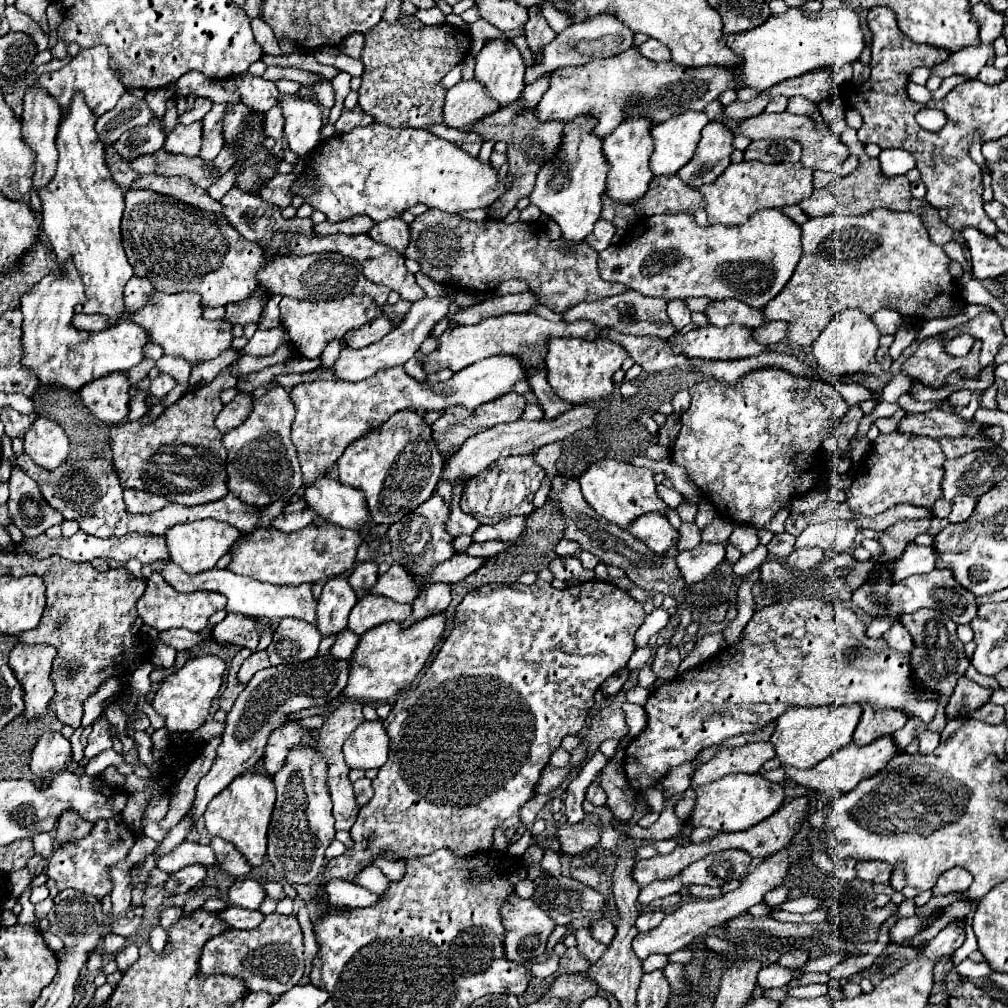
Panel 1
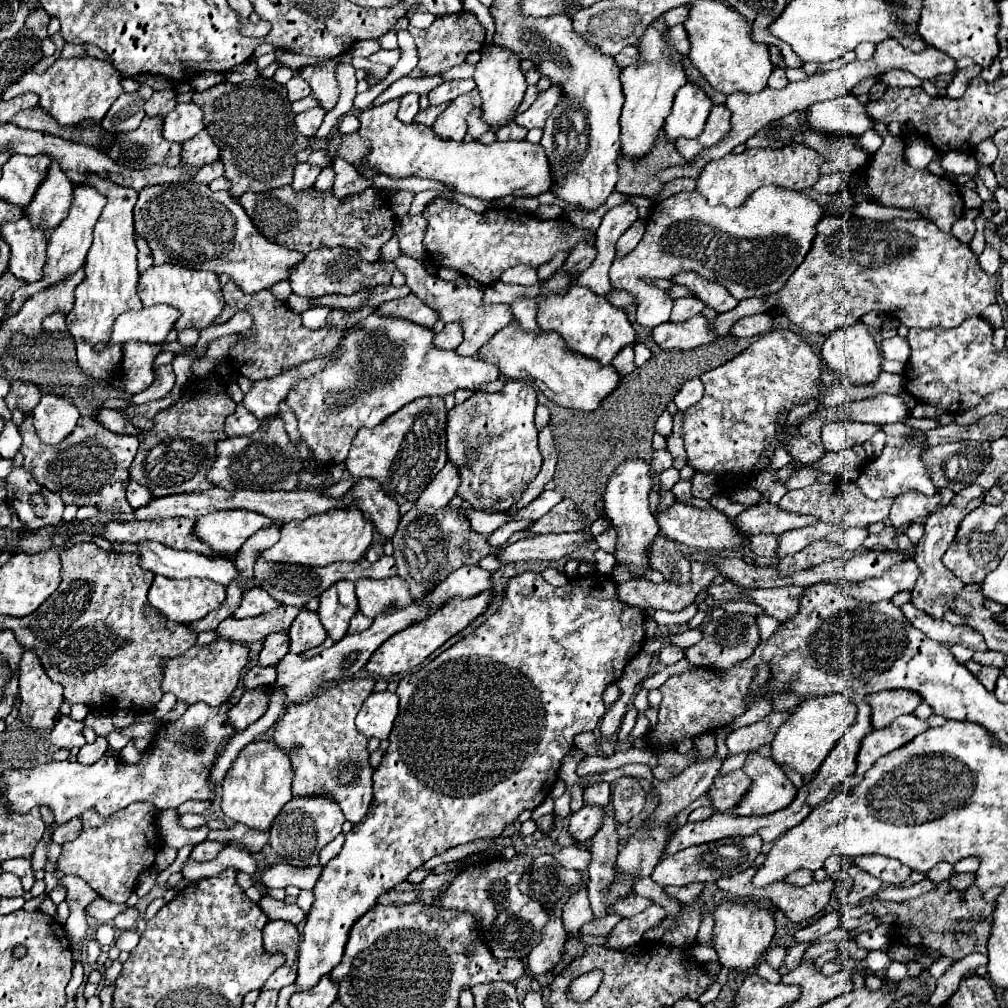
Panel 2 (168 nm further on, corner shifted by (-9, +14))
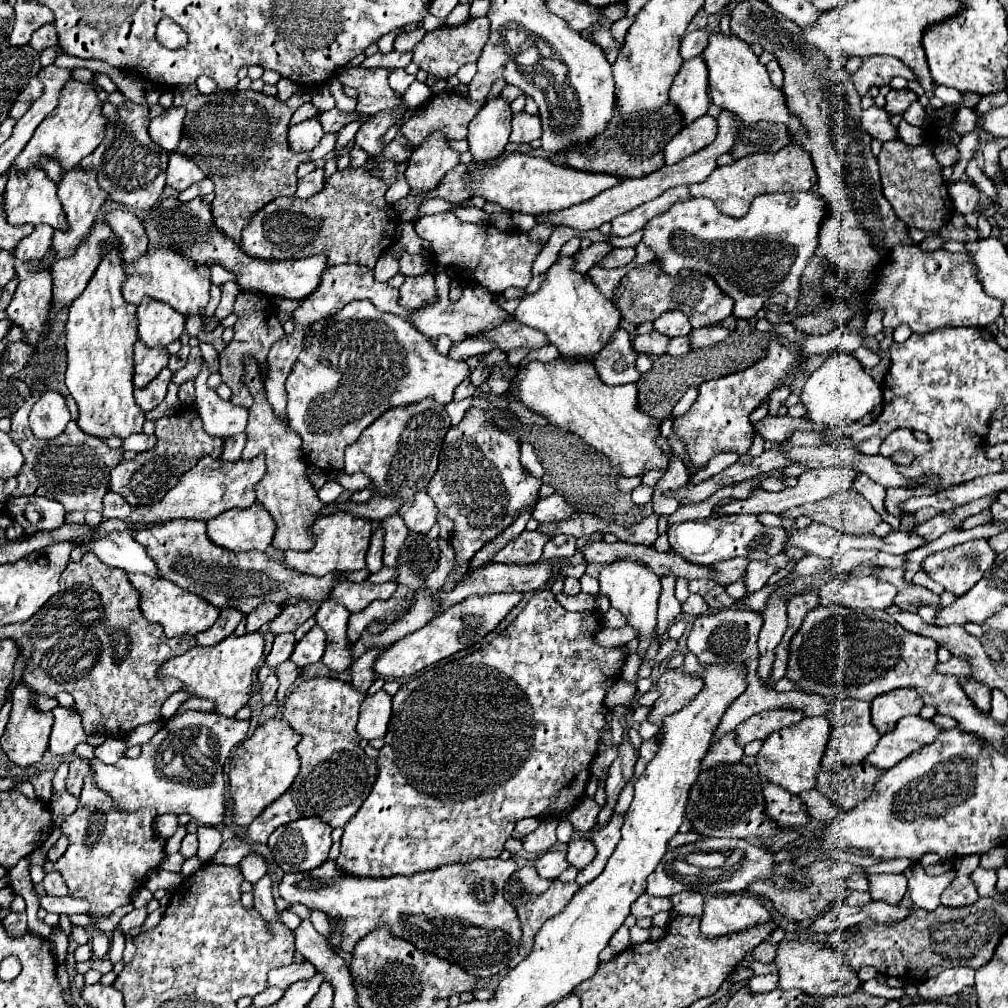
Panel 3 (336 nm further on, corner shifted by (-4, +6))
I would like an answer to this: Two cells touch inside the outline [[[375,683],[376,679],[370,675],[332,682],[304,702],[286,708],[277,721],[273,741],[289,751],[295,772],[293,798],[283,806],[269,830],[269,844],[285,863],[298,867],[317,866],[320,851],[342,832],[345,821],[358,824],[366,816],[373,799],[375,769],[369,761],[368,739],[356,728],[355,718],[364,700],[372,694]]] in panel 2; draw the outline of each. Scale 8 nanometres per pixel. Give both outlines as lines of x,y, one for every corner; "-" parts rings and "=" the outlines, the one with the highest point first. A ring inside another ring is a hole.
368,675
323,686
304,702
286,708
273,736
280,748
289,751
295,772
293,797
332,798
352,824
363,820
373,799
375,769
369,761
368,739
356,728
355,718
375,683
=
295,796
272,823
269,844
285,863
298,867
317,866
320,851
342,832
345,821
344,813
332,798

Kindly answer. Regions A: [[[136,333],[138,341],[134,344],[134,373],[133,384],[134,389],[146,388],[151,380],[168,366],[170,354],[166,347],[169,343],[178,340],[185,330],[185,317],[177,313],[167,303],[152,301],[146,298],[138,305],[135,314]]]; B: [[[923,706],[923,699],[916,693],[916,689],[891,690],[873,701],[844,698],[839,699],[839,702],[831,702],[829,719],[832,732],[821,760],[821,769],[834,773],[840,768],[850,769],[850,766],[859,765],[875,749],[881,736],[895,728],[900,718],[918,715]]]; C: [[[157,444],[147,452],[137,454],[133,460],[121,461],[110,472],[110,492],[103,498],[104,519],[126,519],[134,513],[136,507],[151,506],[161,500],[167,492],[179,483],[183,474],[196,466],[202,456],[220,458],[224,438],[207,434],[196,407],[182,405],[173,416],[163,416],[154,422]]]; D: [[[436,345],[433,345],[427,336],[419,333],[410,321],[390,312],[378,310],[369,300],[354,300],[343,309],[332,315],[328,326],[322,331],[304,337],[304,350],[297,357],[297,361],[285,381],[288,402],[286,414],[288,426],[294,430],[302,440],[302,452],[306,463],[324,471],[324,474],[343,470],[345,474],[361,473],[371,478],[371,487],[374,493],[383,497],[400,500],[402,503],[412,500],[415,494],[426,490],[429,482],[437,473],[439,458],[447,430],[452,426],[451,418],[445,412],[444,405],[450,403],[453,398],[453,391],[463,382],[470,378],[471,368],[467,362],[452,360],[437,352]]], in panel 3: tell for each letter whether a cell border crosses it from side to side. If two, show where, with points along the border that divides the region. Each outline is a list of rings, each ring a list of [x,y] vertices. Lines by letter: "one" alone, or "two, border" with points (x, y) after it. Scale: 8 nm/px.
A: two, border (138, 341), (151, 347), (165, 347)
B: two, border (872, 701), (870, 705), (871, 725), (881, 735)
C: two, border (110, 491), (120, 493), (134, 508)
D: two, border (443, 405), (427, 397), (424, 400), (407, 405), (389, 408), (344, 449), (342, 469)

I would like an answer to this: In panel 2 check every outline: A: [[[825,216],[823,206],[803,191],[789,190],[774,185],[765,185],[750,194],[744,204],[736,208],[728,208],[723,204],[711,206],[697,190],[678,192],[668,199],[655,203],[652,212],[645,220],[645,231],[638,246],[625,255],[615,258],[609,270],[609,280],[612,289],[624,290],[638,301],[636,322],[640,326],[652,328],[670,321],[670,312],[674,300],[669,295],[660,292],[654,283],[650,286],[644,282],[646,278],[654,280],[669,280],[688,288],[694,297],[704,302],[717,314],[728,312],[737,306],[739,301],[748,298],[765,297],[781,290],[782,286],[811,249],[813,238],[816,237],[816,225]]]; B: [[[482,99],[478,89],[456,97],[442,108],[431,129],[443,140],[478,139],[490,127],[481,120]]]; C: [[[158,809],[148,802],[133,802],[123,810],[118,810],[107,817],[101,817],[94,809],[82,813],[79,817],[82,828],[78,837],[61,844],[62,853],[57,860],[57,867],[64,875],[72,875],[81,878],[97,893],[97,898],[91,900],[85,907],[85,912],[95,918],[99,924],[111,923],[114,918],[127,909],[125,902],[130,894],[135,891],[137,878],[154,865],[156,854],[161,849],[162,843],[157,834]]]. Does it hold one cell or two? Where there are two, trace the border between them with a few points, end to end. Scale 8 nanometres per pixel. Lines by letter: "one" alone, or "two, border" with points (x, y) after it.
A: two, border (671, 279), (681, 272), (691, 271), (700, 273), (704, 277), (720, 283), (738, 301)
B: two, border (480, 109), (473, 108), (467, 114), (466, 134), (468, 137)
C: two, border (97, 895), (111, 901), (124, 903)

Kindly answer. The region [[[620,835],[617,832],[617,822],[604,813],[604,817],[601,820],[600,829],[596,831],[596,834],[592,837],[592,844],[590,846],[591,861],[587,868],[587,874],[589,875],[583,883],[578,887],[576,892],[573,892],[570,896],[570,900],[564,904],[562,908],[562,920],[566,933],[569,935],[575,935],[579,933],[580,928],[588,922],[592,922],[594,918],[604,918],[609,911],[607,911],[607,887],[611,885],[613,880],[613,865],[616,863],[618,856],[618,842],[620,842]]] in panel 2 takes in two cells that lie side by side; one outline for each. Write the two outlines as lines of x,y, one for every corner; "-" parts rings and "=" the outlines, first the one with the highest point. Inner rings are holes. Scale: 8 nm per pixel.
604,813
604,817
601,820
600,829
596,831
596,834
592,837
592,844
590,846
591,861
587,868
587,874
589,875
586,879
587,891
589,896
589,902
594,913
594,917
604,918
609,911
607,911
607,887
611,885
613,880
613,865
616,863
616,858
618,856
618,842
620,842
620,835
617,832
617,822
=
585,881
581,883
576,892
571,894
570,900
564,904
561,918
564,930
569,935
578,934
584,924
592,922
595,918
590,906
587,883

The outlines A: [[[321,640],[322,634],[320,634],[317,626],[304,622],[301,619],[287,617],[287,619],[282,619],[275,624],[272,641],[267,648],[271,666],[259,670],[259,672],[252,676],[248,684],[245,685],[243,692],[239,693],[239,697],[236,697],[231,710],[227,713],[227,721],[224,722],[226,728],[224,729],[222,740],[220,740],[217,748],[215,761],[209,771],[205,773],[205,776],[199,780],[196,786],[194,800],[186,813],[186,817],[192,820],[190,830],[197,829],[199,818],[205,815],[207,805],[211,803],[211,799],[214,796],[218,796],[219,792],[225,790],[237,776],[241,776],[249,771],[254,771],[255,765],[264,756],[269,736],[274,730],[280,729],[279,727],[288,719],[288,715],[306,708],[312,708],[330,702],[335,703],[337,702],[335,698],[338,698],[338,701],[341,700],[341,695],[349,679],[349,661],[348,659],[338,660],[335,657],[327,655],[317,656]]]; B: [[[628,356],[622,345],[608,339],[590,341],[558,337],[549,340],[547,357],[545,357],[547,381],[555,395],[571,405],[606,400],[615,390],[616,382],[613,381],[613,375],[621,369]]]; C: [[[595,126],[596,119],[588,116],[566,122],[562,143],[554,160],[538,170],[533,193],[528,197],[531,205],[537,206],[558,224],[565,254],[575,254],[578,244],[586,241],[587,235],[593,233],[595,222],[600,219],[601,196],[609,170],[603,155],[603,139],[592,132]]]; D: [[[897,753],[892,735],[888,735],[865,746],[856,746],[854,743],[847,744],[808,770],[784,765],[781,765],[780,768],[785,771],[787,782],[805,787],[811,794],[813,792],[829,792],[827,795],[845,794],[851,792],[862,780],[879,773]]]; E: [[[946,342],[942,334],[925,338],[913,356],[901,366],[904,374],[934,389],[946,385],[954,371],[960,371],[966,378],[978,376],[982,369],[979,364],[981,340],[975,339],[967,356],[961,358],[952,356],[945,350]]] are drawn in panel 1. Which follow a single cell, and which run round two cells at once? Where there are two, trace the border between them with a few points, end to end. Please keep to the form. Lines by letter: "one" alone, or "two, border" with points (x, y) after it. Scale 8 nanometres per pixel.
A: two, border (316, 657), (305, 661), (280, 663), (271, 666)
B: one
C: one
D: one
E: one

